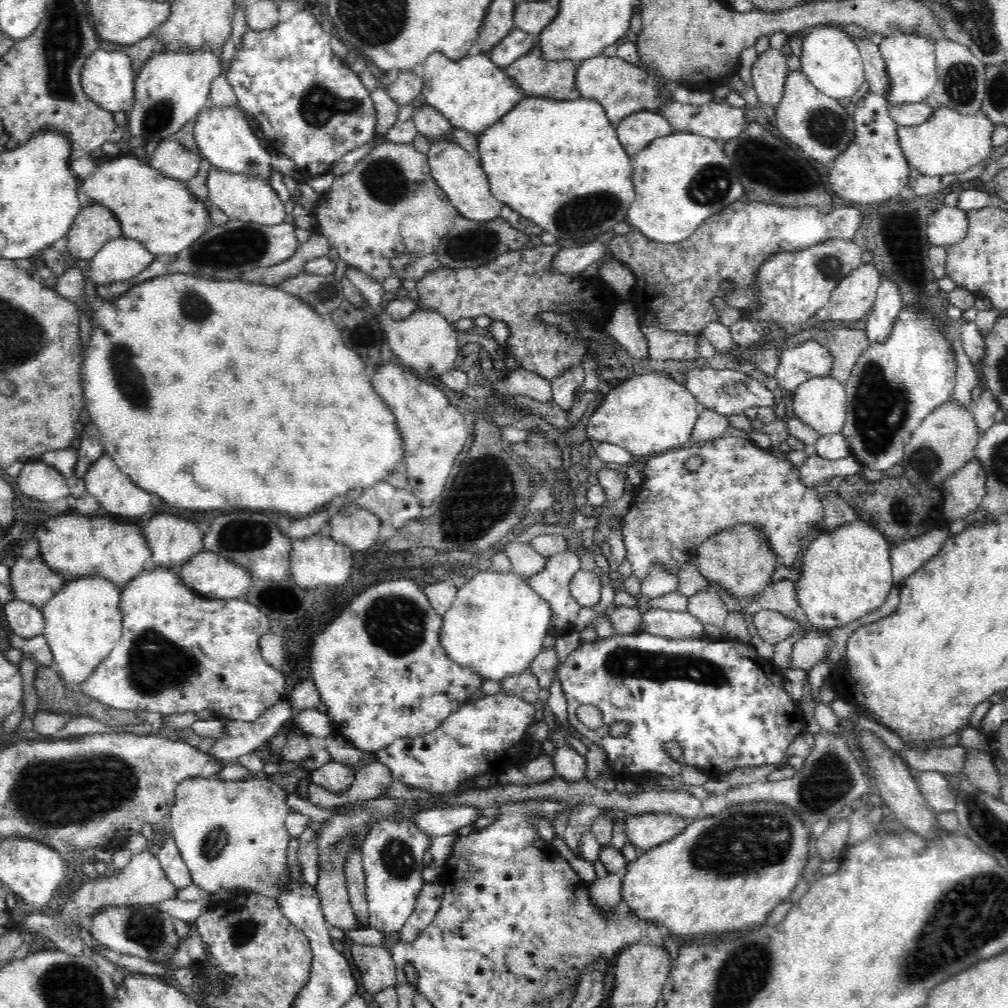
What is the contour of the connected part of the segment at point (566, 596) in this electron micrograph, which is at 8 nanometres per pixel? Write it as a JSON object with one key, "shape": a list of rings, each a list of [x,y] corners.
{"shape":[[[568,548],[566,552],[549,556],[544,568],[540,572],[526,578],[530,588],[540,596],[540,599],[546,600],[552,608],[553,618],[548,633],[552,634],[554,638],[562,637],[574,629],[574,622],[576,622],[580,609],[583,608],[574,599],[569,588],[570,580],[572,580],[574,574],[580,570],[580,558],[578,554],[580,554],[580,552]]]}

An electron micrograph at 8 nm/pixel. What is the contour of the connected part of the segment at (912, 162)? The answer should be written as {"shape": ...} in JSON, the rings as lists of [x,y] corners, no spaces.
{"shape":[[[936,106],[932,118],[917,126],[898,126],[898,143],[910,168],[928,177],[967,172],[990,156],[996,125],[982,113],[961,114],[946,106]]]}

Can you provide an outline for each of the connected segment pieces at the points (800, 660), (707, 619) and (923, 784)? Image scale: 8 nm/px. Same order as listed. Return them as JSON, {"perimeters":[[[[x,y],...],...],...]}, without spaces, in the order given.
{"perimeters":[[[[810,630],[806,632],[804,638],[793,644],[790,657],[792,664],[789,668],[808,672],[827,658],[830,648],[832,648],[832,634],[829,631],[826,636],[821,636],[818,630]]],[[[701,591],[689,598],[689,614],[696,616],[702,625],[721,627],[726,623],[729,609],[716,591]]],[[[936,770],[922,771],[918,789],[931,810],[946,812],[956,808],[956,793],[952,791],[946,774]]]]}

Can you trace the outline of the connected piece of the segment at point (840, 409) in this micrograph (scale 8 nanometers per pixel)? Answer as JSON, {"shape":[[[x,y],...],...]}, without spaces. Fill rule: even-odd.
{"shape":[[[816,376],[791,395],[795,416],[814,428],[819,436],[842,432],[847,419],[845,384],[830,376]]]}

